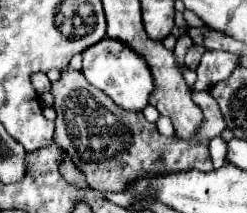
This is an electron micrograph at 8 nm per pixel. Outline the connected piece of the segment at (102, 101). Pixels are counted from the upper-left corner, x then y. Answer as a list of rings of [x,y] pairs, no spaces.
[[[66,67],[56,83],[52,83],[54,95],[54,111],[56,111],[56,131],[54,141],[60,145],[74,161],[74,165],[84,173],[86,183],[104,193],[122,193],[130,187],[130,181],[154,175],[168,175],[178,171],[212,171],[209,142],[213,137],[220,136],[226,129],[222,113],[214,97],[208,91],[200,91],[192,95],[194,101],[202,110],[203,119],[196,136],[185,141],[164,137],[158,133],[156,125],[146,121],[140,111],[124,111],[108,99],[106,93],[94,89],[86,77]]]

